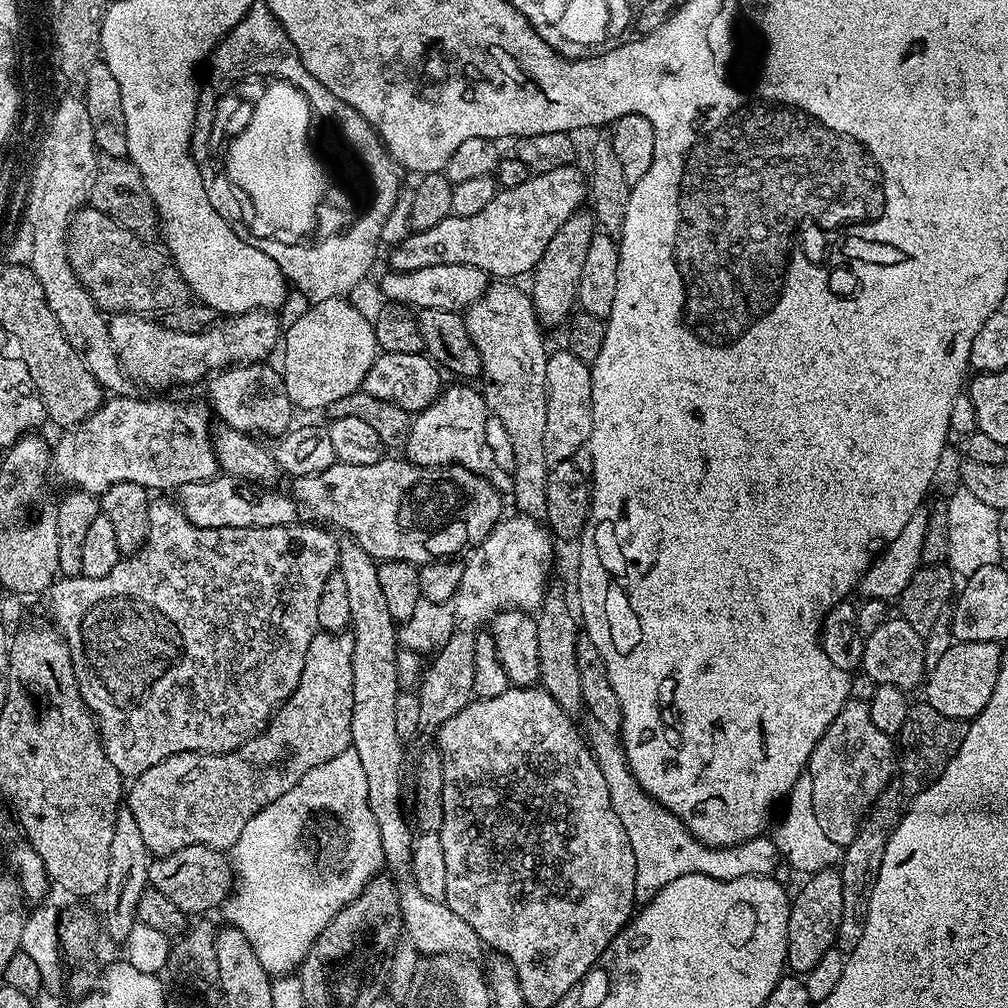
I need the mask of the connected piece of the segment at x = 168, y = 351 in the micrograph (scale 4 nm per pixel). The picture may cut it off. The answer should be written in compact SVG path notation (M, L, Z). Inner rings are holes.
M255 308L225 315L209 326L207 332L178 334L178 330L170 330L159 319L139 312L118 312L108 325L108 340L120 359L125 376L148 388L168 388L171 384L203 381L209 374L238 364L267 361L282 340L282 324L280 326L276 315L275 311Z

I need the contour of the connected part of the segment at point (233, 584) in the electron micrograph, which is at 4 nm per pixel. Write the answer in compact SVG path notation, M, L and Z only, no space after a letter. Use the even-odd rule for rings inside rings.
M152 498L150 530L146 534L144 545L137 552L121 559L120 563L114 566L114 570L106 574L106 578L90 578L81 574L57 579L47 597L48 604L52 607L51 619L72 651L72 665L78 678L80 693L86 706L96 717L106 754L120 771L121 777L138 777L150 770L150 766L179 752L233 752L268 727L268 721L276 709L286 703L290 694L294 694L302 678L306 650L310 650L310 642L320 628L318 602L322 598L326 582L337 571L340 562L337 537L332 537L327 530L329 531L327 527L317 526L312 522L297 522L269 528L199 528L189 522L175 499Z

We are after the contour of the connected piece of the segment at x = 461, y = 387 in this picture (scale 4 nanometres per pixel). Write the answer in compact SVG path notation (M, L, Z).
M452 382L452 384L441 391L440 396L426 410L415 413L412 421L412 429L410 430L410 438L402 445L403 455L411 464L418 466L430 466L437 468L443 464L457 464L466 470L470 470L474 474L478 474L482 478L486 478L486 482L490 482L490 486L494 486L501 494L511 493L512 490L512 474L507 467L504 468L496 461L496 452L488 445L488 420L490 421L490 413L488 404L484 401L483 395L479 391L476 392L472 388L467 388L467 383Z

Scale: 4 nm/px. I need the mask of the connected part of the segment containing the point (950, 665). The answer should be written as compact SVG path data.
M954 642L939 659L938 664L930 668L923 685L923 699L938 714L946 714L955 720L971 721L990 702L994 686L1000 673L1002 648L994 642Z

